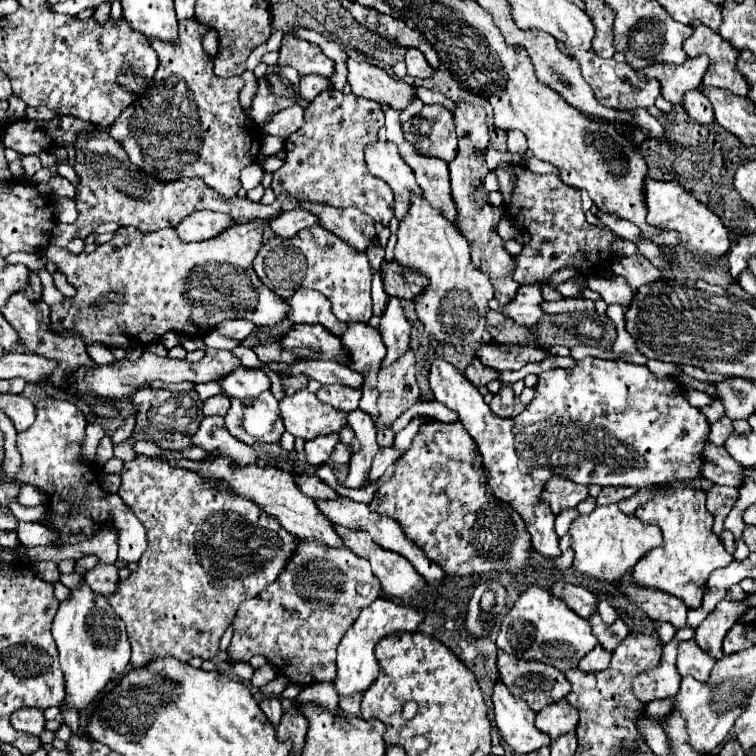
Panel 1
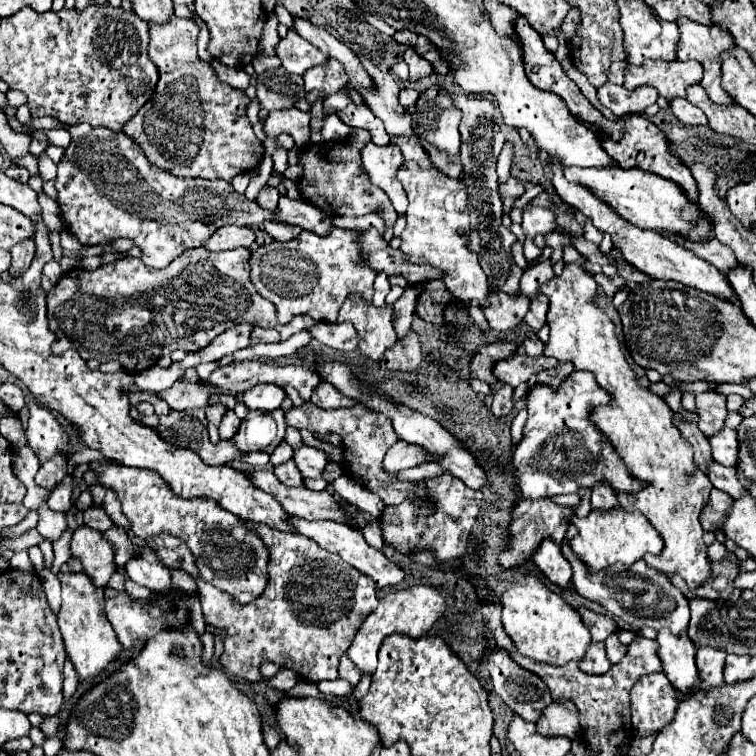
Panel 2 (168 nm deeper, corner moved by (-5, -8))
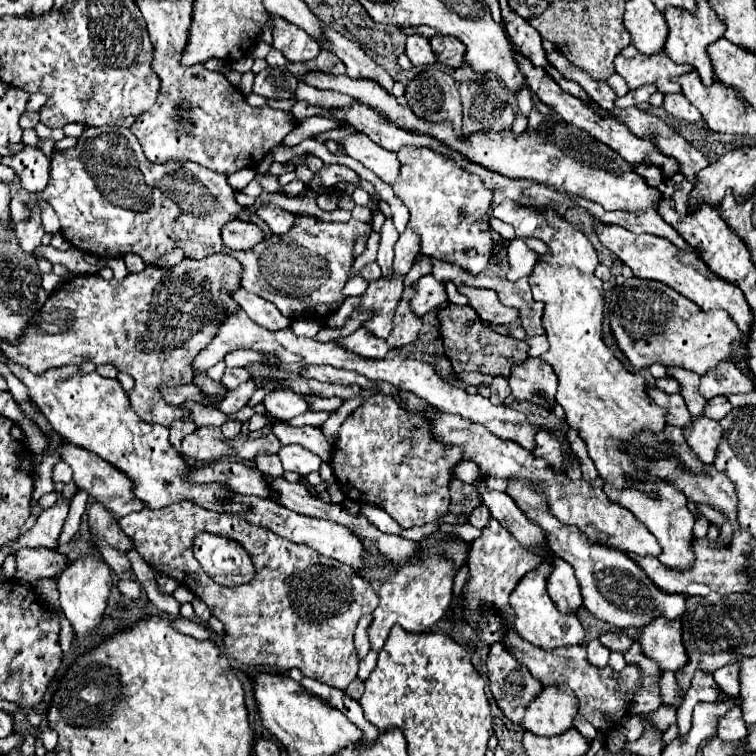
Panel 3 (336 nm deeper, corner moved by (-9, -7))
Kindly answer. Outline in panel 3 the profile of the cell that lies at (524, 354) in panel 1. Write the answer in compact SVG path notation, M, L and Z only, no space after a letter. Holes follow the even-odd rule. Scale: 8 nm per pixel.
M526 358L526 362L512 366L510 388L516 400L530 400L534 390L542 390L548 400L554 400L556 374L550 364L540 358Z

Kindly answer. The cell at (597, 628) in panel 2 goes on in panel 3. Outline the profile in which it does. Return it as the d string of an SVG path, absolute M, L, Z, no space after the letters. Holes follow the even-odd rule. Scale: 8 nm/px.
M602 632L602 634L598 636L598 640L600 640L600 644L604 644L606 648L618 650L618 652L624 652L624 650L628 650L628 648L632 646L632 640L630 640L626 634L622 634L622 632Z

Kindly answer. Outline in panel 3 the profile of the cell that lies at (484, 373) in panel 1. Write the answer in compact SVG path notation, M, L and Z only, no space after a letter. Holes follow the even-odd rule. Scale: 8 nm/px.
M446 302L446 308L438 310L438 320L440 320L440 332L444 336L446 356L452 360L452 366L458 374L484 372L484 374L492 374L494 378L496 376L508 378L510 368L514 364L522 364L528 358L526 342L490 330L470 306L458 306L458 304Z

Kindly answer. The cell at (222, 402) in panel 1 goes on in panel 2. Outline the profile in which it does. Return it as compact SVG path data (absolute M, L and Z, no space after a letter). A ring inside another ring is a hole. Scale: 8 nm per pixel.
M228 411L220 423L220 439L232 439L236 435L236 429L240 425L240 419L234 411Z

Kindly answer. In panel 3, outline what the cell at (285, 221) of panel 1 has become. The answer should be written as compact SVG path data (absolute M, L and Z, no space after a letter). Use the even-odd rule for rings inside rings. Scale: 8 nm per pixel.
M262 206L256 210L256 214L270 226L270 230L276 234L276 236L282 236L286 234L292 226L294 226L294 214L286 212L286 210L280 210L280 208L274 208L274 206Z

